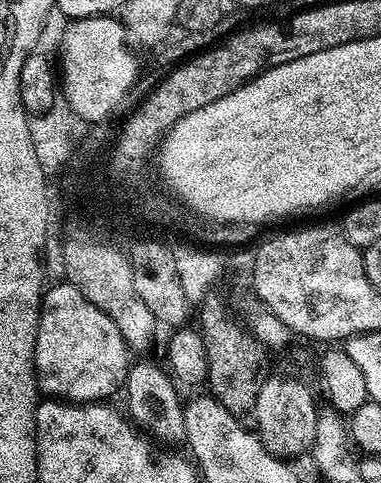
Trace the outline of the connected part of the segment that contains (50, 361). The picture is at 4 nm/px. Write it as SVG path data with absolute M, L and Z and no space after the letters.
M66 291L66 293L57 293L54 297L49 297L45 302L40 302L39 308L36 310L33 318L33 343L29 349L29 370L33 376L33 395L38 402L52 402L55 400L66 401L67 403L75 404L75 406L81 405L95 405L108 402L109 397L113 397L121 388L125 385L125 369L127 370L127 362L125 355L121 350L120 343L116 339L116 335L109 329L107 322L102 317L97 315L95 311L91 311L91 307L87 307L87 303L83 303L81 298L74 295L72 292Z

